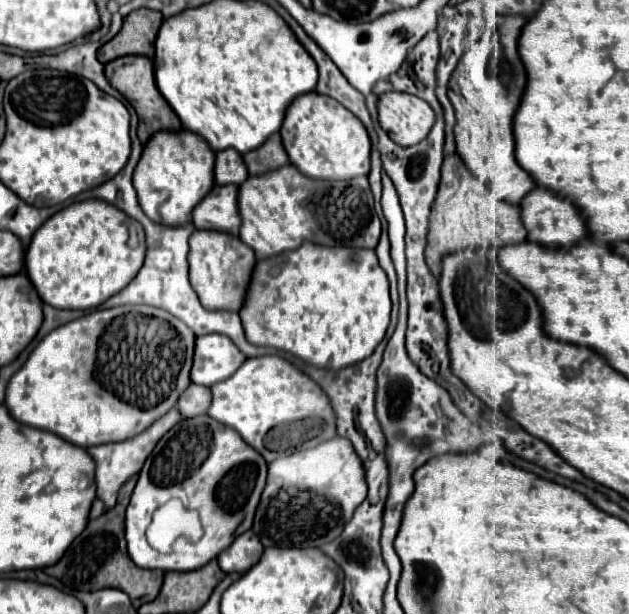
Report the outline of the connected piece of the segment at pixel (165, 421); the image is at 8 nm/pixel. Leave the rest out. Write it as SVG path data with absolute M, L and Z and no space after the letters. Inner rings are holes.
M173 407L167 415L163 415L161 419L157 419L149 429L145 429L141 435L135 435L127 441L121 441L121 443L107 443L107 445L97 445L97 447L89 447L87 453L95 459L97 463L97 473L95 473L95 481L97 481L97 497L105 503L107 509L111 509L117 501L117 493L121 489L121 485L131 479L135 473L141 471L145 459L151 455L151 451L155 449L157 441L175 425L179 423L183 417L179 413L177 407Z

